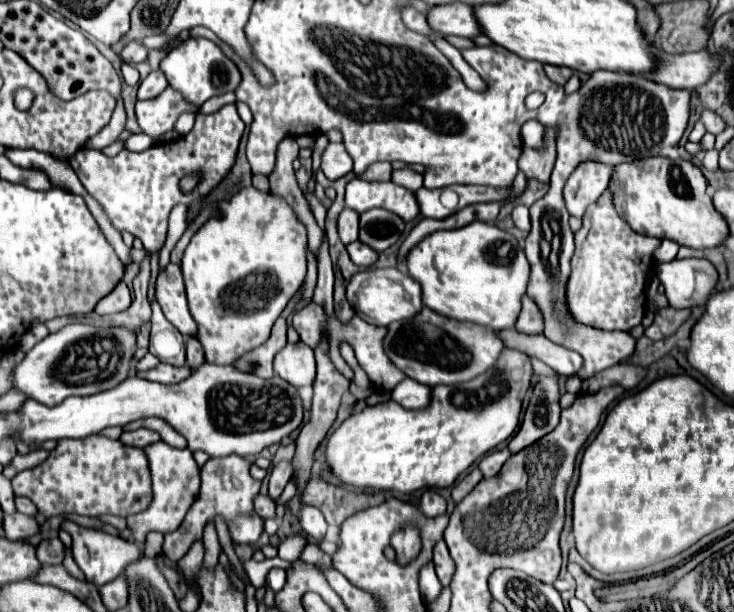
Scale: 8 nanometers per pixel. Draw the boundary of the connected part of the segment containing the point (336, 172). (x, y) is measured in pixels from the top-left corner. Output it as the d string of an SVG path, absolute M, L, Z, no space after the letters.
M328 144L322 152L320 168L328 180L338 180L352 172L352 158L342 144Z

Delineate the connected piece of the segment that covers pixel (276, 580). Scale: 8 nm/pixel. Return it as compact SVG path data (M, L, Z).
M272 568L272 570L268 572L268 576L266 576L264 588L270 588L270 590L276 594L276 592L282 590L284 584L286 584L286 572L280 570L280 568Z

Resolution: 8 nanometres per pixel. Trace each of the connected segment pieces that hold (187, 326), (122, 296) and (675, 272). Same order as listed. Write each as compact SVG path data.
M168 264L168 268L156 280L156 298L162 306L166 320L182 334L196 336L196 322L188 310L182 272L176 264Z
M120 282L120 286L116 286L116 290L112 290L112 294L108 294L108 298L102 298L98 302L98 306L94 308L94 312L100 314L100 316L104 316L104 314L116 314L116 312L126 310L130 304L132 304L130 290L128 290L128 286L124 282Z
M672 260L658 264L658 278L672 308L702 306L716 286L718 272L708 260Z

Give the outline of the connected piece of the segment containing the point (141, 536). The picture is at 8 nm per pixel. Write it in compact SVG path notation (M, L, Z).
M156 442L146 446L144 454L148 458L148 466L152 474L152 502L144 512L132 514L126 518L128 530L132 532L132 540L138 546L144 544L148 532L166 534L176 530L176 526L180 526L180 522L184 520L184 514L188 512L188 506L194 502L200 488L200 476L198 476L200 468L194 462L194 456L188 448L180 450L180 448L168 446L166 442Z

